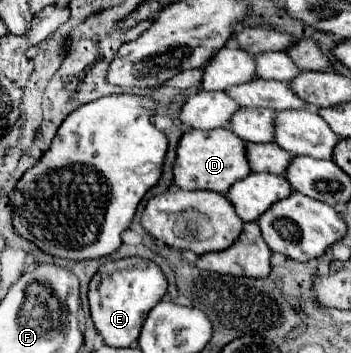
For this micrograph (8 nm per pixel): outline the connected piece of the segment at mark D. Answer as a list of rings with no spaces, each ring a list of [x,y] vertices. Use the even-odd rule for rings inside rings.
[[[216,128],[208,132],[190,130],[178,142],[172,172],[174,172],[174,184],[180,186],[182,190],[212,190],[226,194],[236,180],[250,174],[244,154],[244,140],[238,138],[228,128]]]

